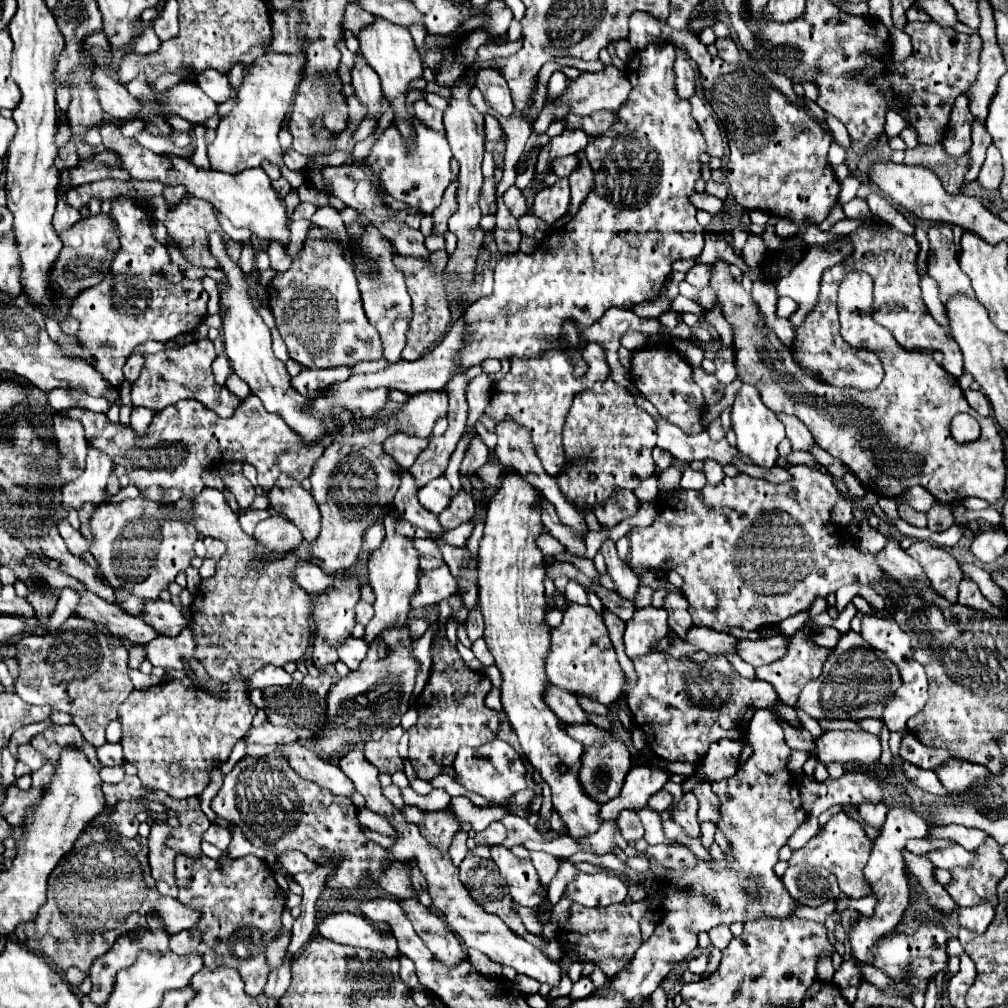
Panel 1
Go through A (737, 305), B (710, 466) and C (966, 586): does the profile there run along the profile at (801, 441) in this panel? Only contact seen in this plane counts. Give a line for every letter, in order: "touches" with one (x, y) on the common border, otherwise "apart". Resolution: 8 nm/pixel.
A: touches (801, 422)
B: apart
C: apart

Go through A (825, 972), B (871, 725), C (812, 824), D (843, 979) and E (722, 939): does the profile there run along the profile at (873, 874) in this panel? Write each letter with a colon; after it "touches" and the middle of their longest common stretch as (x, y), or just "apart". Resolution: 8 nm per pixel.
A: apart
B: apart
C: apart
D: touches (856, 956)
E: apart

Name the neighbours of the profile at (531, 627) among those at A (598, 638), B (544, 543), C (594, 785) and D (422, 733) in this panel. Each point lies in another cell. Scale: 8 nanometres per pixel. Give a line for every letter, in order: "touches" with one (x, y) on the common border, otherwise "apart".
A: touches (547, 653)
B: touches (541, 550)
C: touches (580, 784)
D: touches (508, 721)

